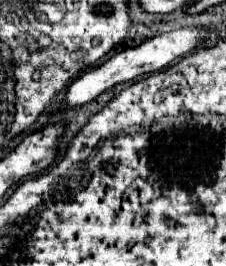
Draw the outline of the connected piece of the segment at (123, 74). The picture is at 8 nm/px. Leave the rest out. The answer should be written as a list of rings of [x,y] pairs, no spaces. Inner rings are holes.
[[[182,27],[164,35],[158,35],[154,39],[144,41],[142,45],[134,47],[134,51],[118,51],[114,53],[106,63],[102,63],[100,67],[94,67],[90,71],[86,71],[84,75],[76,77],[64,97],[64,109],[76,109],[80,105],[86,105],[90,101],[94,101],[100,93],[104,93],[106,89],[118,85],[118,83],[126,83],[132,79],[138,79],[142,75],[150,75],[156,73],[160,69],[166,69],[174,59],[186,55],[188,51],[192,51],[194,47],[200,45],[200,41],[208,35],[208,29],[196,29],[196,27]]]

